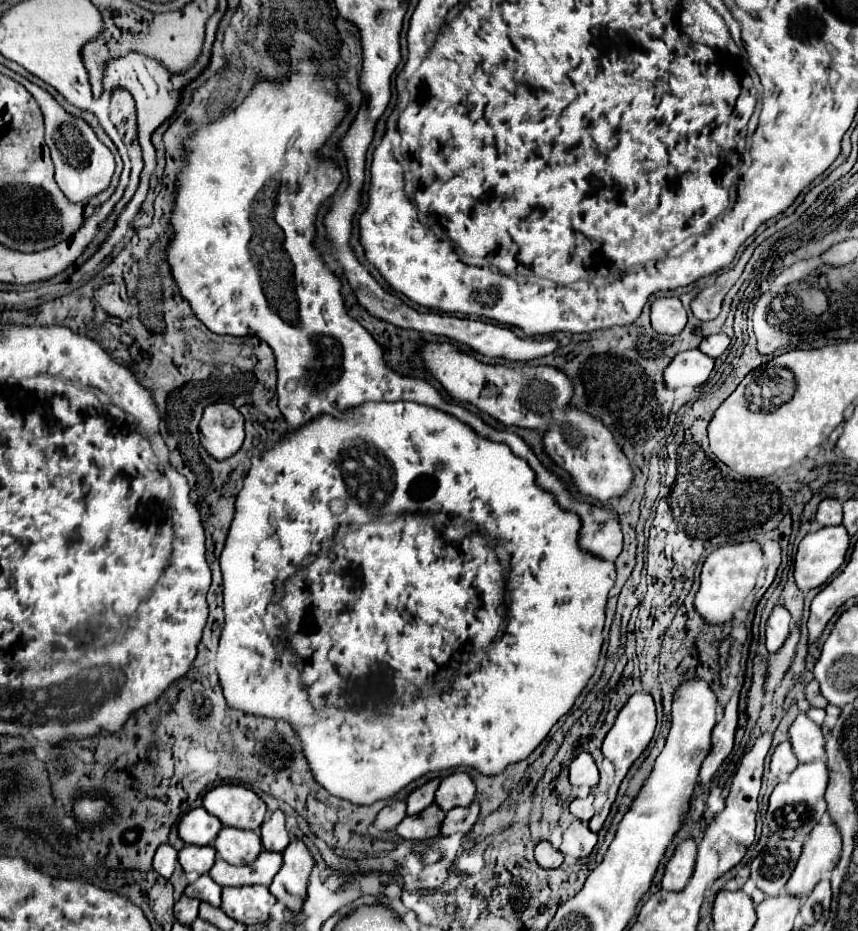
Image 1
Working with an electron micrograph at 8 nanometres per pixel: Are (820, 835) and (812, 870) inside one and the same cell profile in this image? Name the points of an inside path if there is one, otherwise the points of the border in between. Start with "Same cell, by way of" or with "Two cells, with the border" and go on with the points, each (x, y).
Same cell, by way of (819, 853)

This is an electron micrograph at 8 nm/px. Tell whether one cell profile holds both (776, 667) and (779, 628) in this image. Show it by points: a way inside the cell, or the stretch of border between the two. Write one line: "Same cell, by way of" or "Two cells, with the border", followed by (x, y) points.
Two cells, with the border (770, 653), (776, 652), (783, 645), (783, 642), (785, 642), (785, 640), (789, 637), (789, 632), (793, 624)

